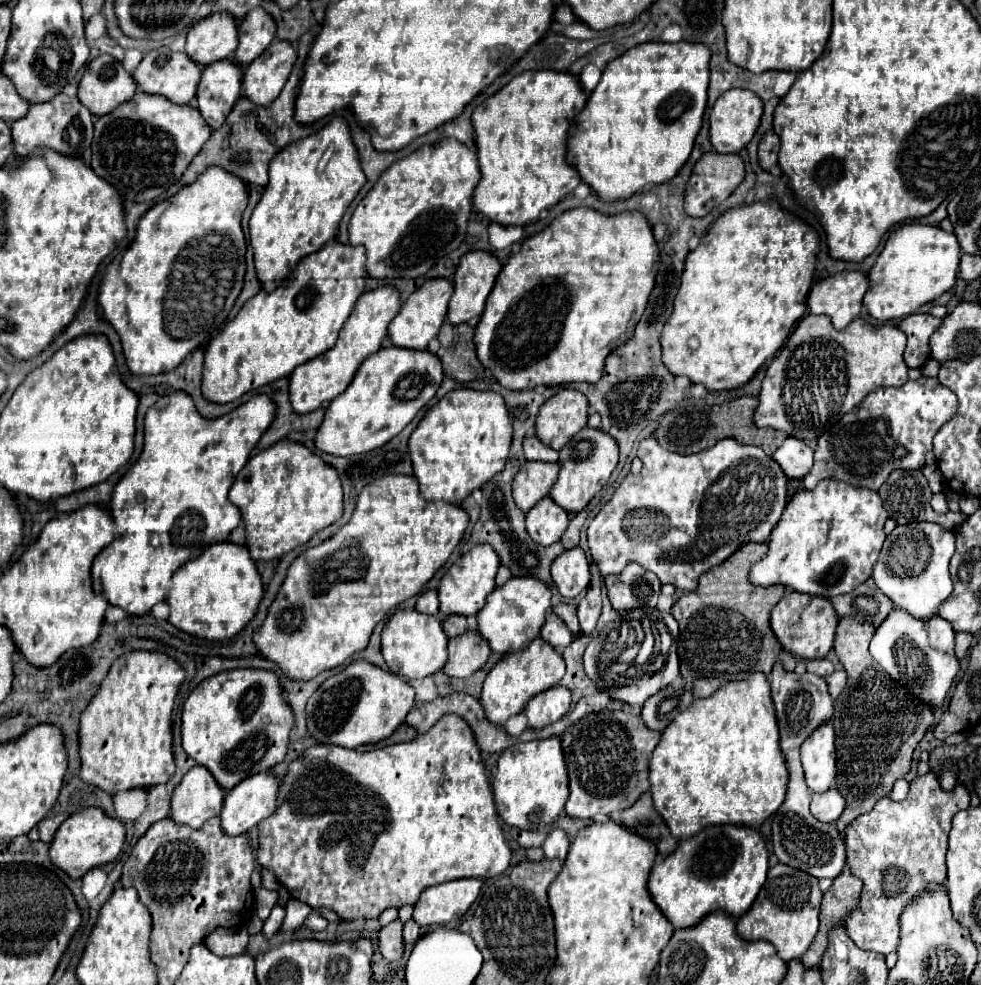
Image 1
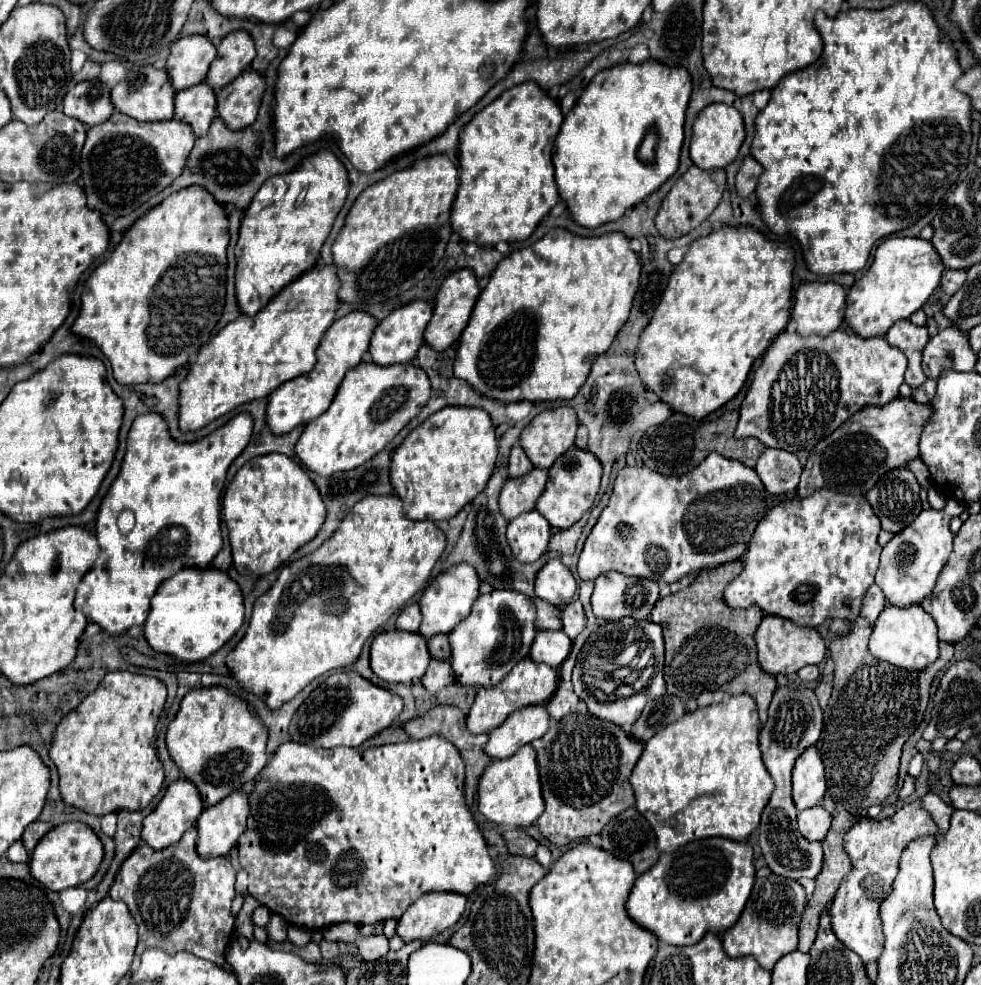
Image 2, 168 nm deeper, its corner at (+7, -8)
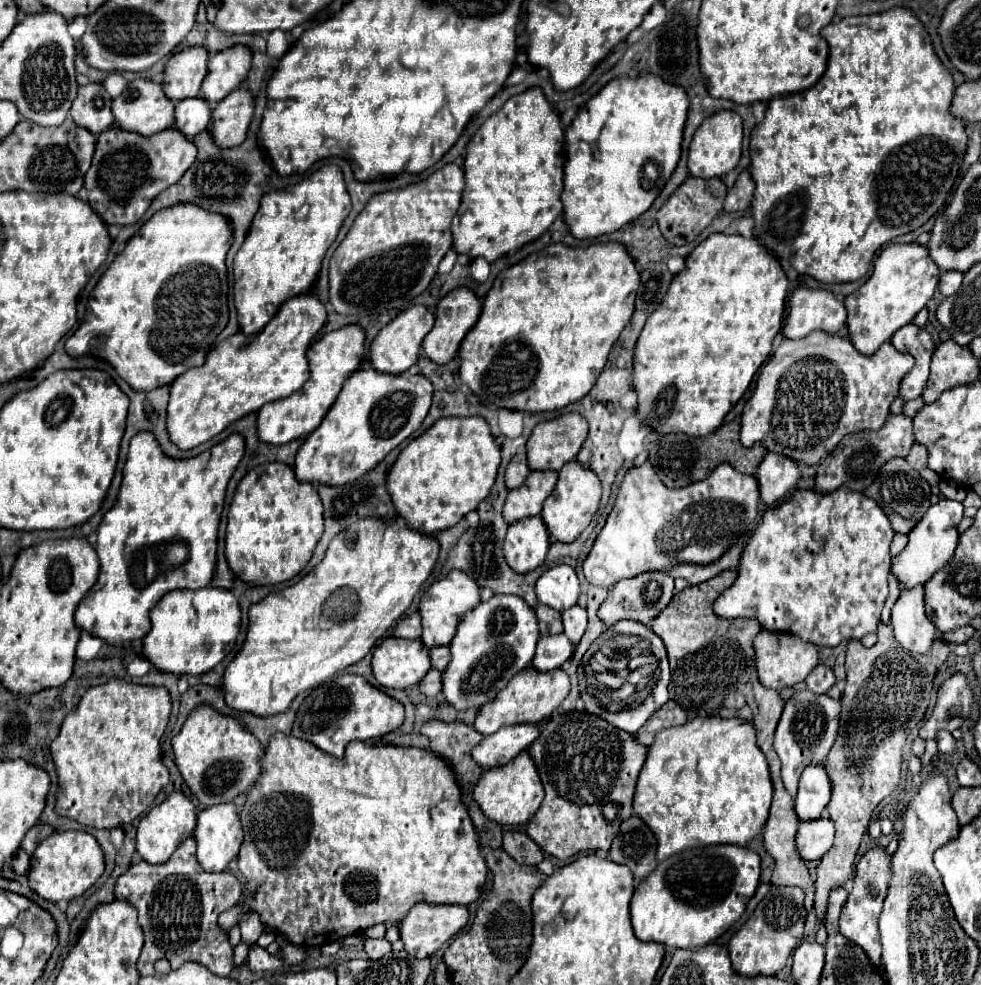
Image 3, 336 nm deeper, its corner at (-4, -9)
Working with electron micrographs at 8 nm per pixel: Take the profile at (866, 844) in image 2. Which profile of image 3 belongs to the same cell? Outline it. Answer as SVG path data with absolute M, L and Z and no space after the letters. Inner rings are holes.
M873 846L871 850L867 850L861 860L857 862L855 868L855 878L853 878L853 890L847 896L847 902L841 910L841 918L839 918L839 930L841 934L859 944L873 966L881 964L881 936L879 936L879 916L881 916L881 908L883 902L887 898L887 890L889 890L889 882L893 876L893 856L887 854L887 850L883 846Z

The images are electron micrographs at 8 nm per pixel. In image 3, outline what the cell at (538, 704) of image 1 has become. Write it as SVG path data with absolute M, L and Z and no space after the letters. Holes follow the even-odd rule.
M513 724L499 728L495 734L485 736L471 756L481 768L495 768L511 762L519 752L527 750L541 736L537 724Z

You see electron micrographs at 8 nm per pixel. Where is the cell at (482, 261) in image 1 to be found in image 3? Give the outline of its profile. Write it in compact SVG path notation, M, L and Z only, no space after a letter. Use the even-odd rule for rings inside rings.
M459 286L455 290L451 290L439 304L437 304L437 310L435 310L435 326L433 330L425 336L423 340L423 352L437 364L447 364L449 360L453 360L459 352L459 346L461 346L461 340L465 338L465 334L477 324L477 318L481 314L481 300L477 298L477 294L467 288L467 286Z

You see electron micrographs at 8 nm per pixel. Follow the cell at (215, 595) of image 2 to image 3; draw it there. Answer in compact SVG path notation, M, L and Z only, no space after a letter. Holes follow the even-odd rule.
M225 588L171 590L155 610L151 610L151 630L143 640L143 652L149 662L173 674L203 674L217 666L235 646L241 630L239 600Z

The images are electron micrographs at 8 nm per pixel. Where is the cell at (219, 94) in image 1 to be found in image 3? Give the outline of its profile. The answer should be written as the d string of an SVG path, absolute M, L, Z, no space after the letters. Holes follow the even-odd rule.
M185 98L175 108L175 126L189 138L201 134L211 124L211 106L205 98Z

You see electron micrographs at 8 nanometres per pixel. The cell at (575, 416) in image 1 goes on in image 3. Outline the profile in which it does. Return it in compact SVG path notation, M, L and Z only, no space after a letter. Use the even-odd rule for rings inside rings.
M577 412L539 422L527 440L531 470L559 470L577 456L585 438L587 420Z

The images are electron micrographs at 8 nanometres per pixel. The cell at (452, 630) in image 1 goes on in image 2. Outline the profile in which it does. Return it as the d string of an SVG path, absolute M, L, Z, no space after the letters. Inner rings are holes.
M436 635L428 639L428 653L432 659L448 659L450 657L450 645L448 635Z

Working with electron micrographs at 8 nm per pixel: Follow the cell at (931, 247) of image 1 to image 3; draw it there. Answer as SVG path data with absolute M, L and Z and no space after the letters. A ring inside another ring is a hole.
M917 242L887 246L873 264L869 280L845 298L849 312L849 338L861 354L875 354L895 330L913 322L913 318L927 306L939 286L941 270L931 260L929 248Z

